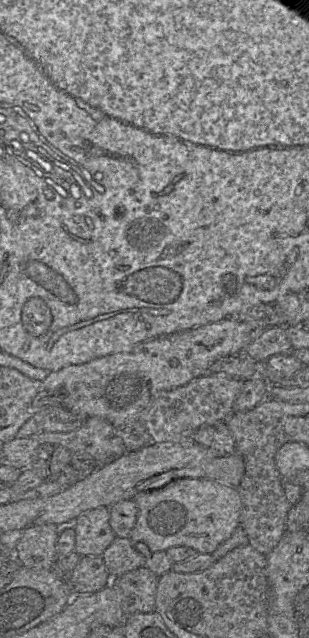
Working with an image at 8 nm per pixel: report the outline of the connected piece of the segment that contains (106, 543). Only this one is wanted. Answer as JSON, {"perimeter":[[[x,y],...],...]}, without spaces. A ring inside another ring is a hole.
{"perimeter":[[[108,507],[88,510],[71,525],[76,534],[74,552],[80,556],[102,556],[116,537],[110,527]]]}

